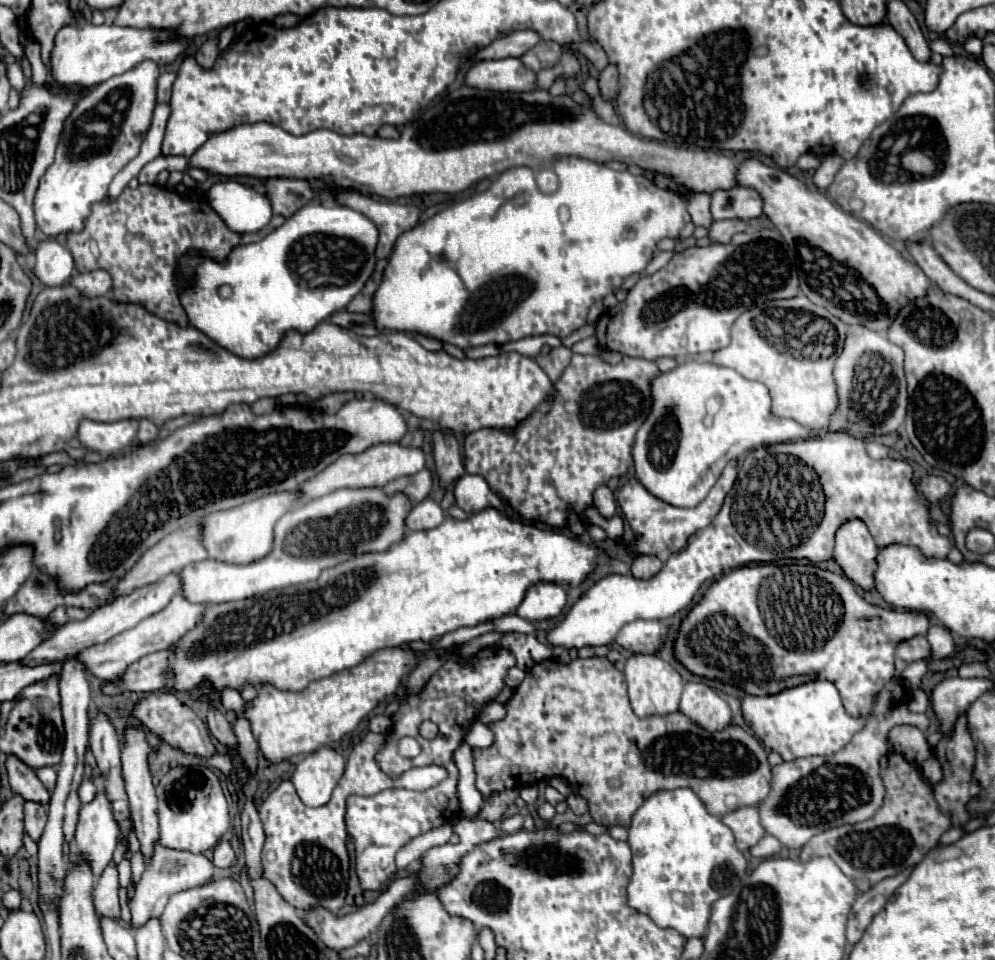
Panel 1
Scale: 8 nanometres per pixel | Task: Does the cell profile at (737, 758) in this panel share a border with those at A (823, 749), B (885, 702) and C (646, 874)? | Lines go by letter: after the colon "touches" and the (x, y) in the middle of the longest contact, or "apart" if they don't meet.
A: touches (756, 737)
B: touches (770, 787)
C: touches (671, 789)

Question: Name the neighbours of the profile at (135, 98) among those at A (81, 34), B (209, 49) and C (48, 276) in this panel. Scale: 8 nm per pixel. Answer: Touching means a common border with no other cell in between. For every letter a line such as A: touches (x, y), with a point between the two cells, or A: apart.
A: touches (126, 71)
B: apart
C: touches (50, 237)

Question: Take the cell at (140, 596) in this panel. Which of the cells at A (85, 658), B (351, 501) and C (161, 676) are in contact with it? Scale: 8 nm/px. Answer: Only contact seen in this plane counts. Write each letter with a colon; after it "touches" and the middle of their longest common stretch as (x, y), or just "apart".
A: touches (129, 627)
B: touches (179, 582)
C: apart

